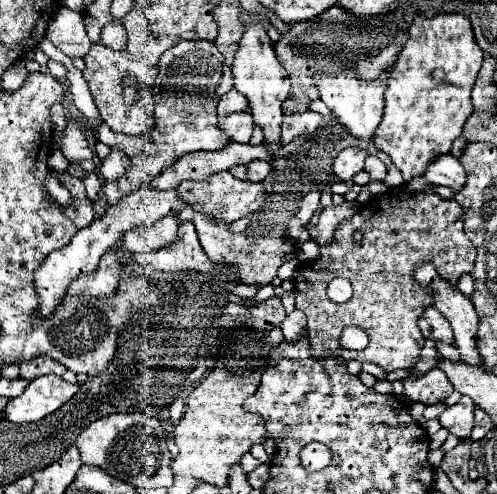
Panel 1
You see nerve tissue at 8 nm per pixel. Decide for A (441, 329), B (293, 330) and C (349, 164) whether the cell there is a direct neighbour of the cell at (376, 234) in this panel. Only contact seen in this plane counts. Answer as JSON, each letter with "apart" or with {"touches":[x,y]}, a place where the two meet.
{"A":{"touches":[418,319]},"B":{"touches":[305,316]},"C":"apart"}

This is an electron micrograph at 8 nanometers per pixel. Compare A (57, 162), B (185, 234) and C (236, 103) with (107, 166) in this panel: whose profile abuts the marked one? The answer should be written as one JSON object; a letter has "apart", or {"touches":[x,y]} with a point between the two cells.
{"A":"apart","B":"apart","C":"apart"}

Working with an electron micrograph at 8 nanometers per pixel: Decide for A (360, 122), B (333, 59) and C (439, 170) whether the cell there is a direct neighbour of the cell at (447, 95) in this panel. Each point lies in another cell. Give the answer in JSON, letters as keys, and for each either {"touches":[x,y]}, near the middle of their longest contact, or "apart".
{"A":{"touches":[383,106]},"B":{"touches":[404,44]},"C":{"touches":[432,161]}}

